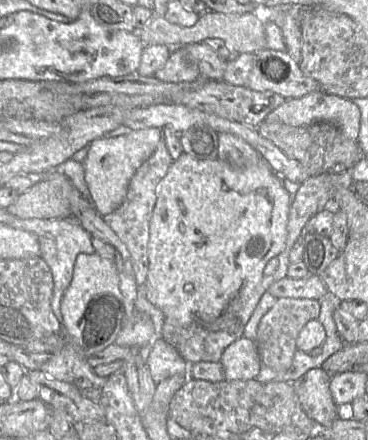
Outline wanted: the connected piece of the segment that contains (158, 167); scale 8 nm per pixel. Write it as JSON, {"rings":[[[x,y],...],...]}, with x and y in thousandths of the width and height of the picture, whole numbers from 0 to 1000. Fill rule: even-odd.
{"rings":[[[440,314],[424,341],[356,405],[337,459],[310,482],[280,491],[285,507],[310,525],[351,570],[364,607],[364,630],[375,652],[394,648],[402,623],[405,518],[427,455],[427,425],[470,368]]]}

